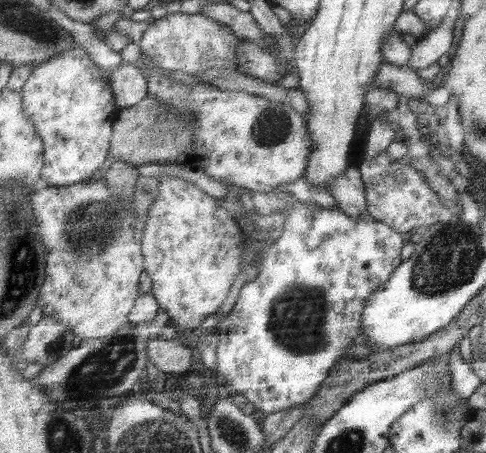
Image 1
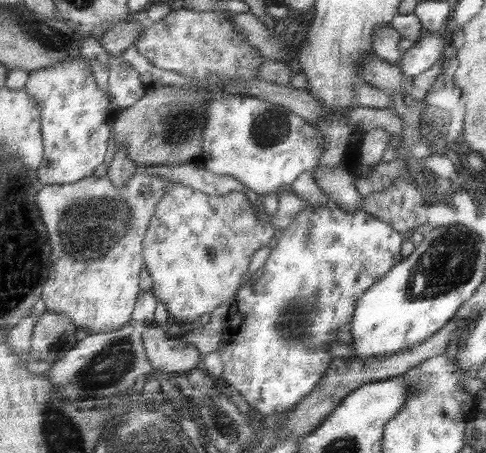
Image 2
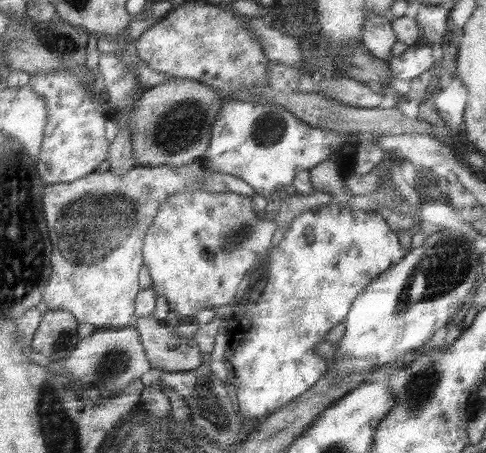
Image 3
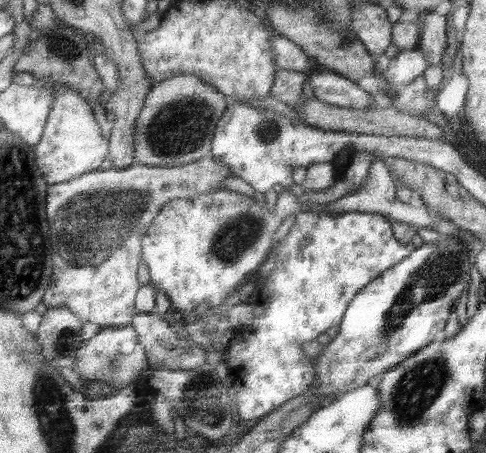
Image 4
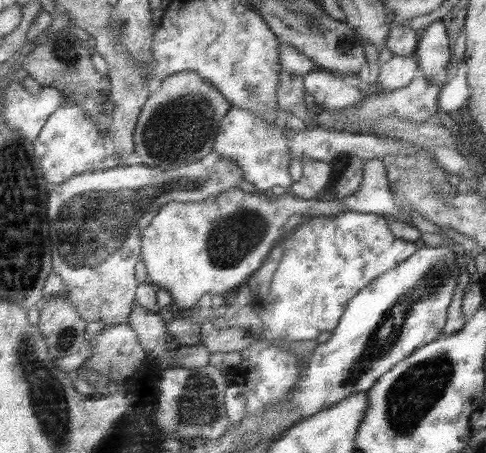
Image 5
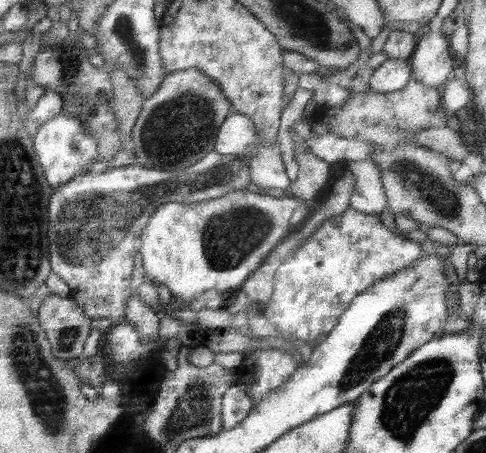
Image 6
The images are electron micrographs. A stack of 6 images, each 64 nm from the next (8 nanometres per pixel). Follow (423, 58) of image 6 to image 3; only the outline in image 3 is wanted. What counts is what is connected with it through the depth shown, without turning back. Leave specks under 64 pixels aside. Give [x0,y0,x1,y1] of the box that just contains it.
[419,6,451,46]

